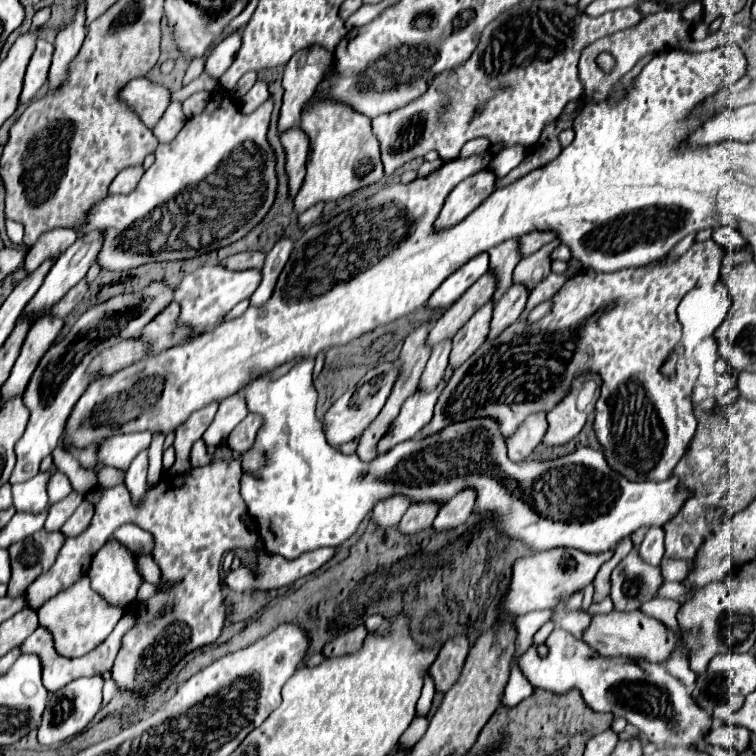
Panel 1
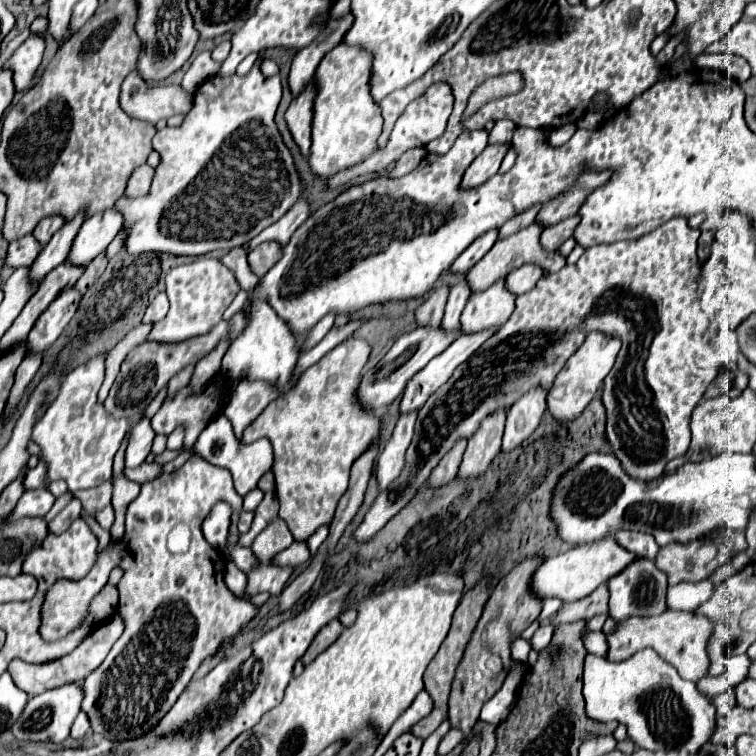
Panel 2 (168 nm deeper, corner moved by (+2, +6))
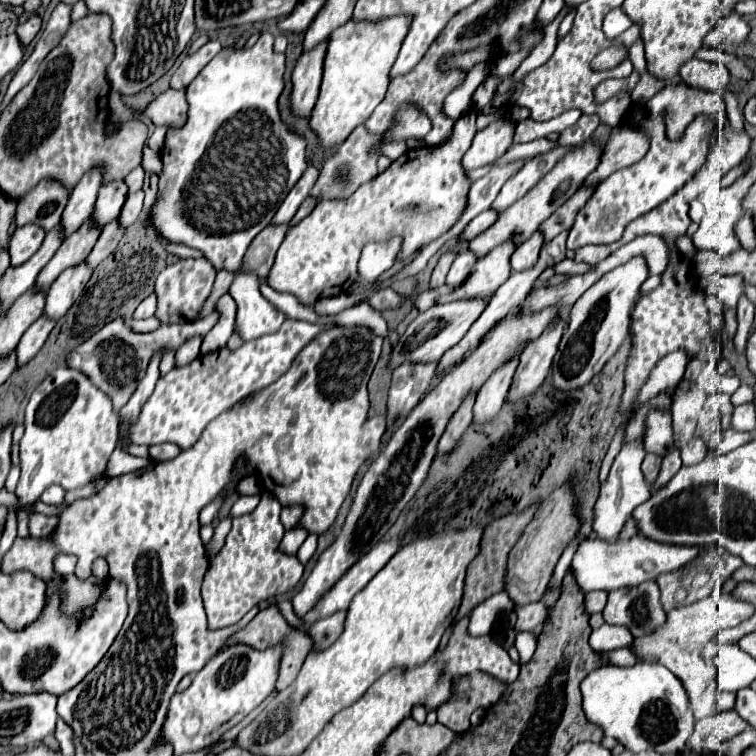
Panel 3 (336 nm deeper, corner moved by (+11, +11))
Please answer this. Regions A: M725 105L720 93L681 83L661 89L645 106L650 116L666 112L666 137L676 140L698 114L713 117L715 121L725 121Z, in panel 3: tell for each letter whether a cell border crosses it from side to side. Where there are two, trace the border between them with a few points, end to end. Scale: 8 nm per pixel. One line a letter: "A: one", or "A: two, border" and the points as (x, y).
A: one

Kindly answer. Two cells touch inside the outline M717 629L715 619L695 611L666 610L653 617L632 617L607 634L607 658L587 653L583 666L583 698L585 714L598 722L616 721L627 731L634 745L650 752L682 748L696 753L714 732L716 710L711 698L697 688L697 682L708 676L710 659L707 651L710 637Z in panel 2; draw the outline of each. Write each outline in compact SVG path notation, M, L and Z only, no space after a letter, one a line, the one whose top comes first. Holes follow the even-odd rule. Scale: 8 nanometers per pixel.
M668 609L665 613L653 617L632 617L629 621L617 625L613 633L606 635L609 647L607 659L619 662L641 650L655 650L684 680L697 683L704 679L704 676L708 676L710 659L707 647L714 629L717 629L715 619L698 615L695 611Z
M651 649L636 652L619 662L587 653L583 666L583 698L588 718L605 723L616 721L626 728L627 738L634 745L650 752L672 748L687 749L691 753L699 752L715 730L716 710L711 698L697 688L697 683L684 680L667 660Z

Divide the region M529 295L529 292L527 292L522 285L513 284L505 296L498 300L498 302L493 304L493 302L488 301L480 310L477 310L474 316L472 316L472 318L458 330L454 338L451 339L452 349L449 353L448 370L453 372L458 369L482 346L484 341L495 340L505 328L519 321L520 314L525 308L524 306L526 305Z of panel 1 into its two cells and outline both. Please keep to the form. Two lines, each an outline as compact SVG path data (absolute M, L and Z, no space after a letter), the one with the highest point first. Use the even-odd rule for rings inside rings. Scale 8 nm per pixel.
M513 284L505 296L494 303L486 341L495 340L505 328L519 321L529 295L522 285Z
M491 301L484 304L451 339L452 349L449 353L448 370L453 372L462 366L486 341L493 305Z

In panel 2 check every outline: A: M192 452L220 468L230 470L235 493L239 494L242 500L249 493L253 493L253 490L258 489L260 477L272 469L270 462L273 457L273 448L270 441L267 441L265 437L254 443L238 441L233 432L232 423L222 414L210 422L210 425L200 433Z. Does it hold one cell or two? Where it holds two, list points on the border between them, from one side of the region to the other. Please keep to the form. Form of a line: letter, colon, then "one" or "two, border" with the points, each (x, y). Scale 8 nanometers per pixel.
A: one

